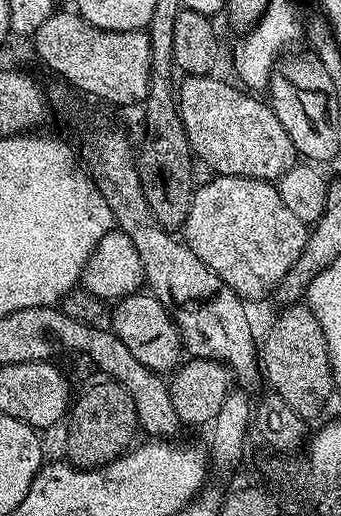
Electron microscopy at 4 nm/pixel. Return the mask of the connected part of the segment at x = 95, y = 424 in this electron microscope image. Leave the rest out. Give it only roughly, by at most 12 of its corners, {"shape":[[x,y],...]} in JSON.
{"shape":[[112,381],[76,396],[64,458],[106,467],[139,431],[135,401]]}

